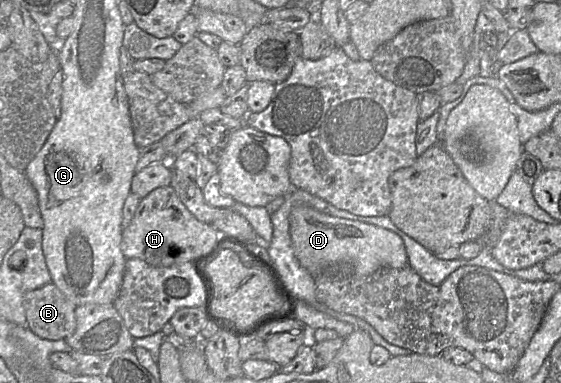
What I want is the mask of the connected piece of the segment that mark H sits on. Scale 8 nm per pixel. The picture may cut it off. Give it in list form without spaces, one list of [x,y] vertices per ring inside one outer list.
[[[171,186],[151,191],[139,202],[131,223],[123,229],[120,248],[126,259],[140,259],[155,267],[196,262],[215,243],[218,232],[199,221],[182,203]]]

